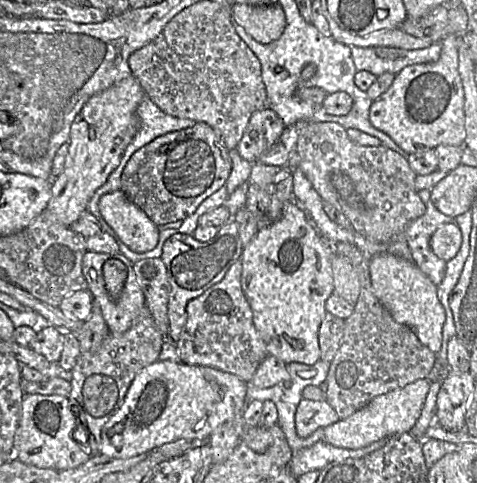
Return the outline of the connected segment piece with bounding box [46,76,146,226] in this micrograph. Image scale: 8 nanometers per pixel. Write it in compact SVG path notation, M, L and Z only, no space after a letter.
M129 76L92 96L71 125L69 148L62 173L51 180L51 198L46 209L66 225L78 219L93 193L119 165L139 127L137 109L145 92L135 77Z

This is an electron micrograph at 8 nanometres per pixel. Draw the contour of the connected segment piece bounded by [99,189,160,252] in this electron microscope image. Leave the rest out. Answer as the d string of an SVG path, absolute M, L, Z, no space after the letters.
M119 189L100 197L99 211L121 241L135 252L153 250L159 241L159 227Z

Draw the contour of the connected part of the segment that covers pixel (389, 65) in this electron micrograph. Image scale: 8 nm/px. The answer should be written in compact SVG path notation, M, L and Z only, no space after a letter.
M434 42L426 48L416 50L382 46L351 47L356 69L371 72L376 76L386 72L396 75L406 66L435 62L440 54L440 42Z

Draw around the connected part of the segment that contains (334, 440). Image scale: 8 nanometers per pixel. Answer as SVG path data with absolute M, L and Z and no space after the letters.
M418 379L400 389L374 397L349 417L324 427L322 440L340 448L359 449L390 436L410 432L424 406L431 382Z

